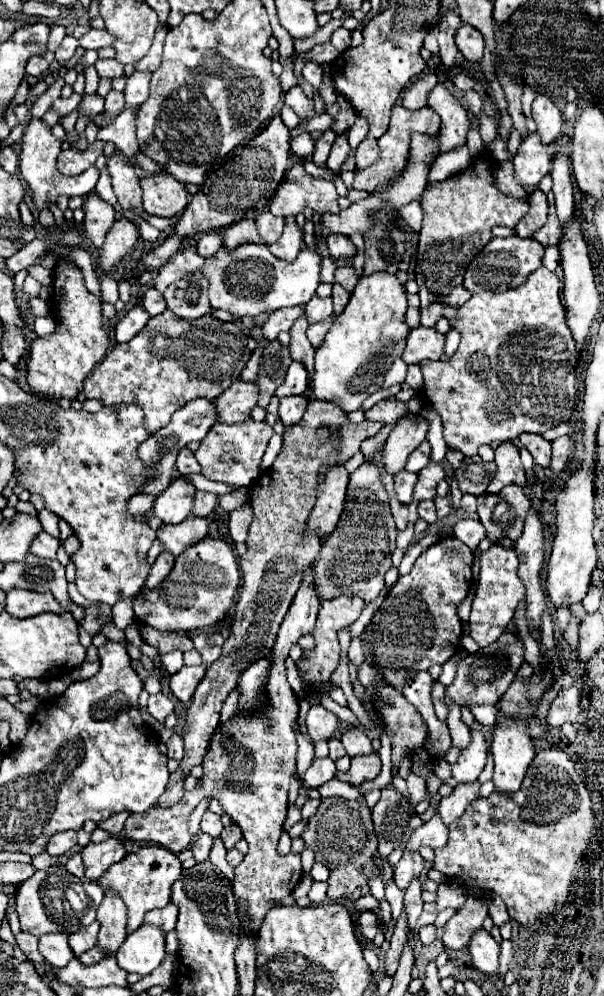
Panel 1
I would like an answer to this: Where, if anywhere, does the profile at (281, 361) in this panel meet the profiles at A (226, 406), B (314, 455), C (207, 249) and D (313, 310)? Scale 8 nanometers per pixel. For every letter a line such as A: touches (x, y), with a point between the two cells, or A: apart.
A: touches (258, 392)
B: apart
C: apart
D: apart

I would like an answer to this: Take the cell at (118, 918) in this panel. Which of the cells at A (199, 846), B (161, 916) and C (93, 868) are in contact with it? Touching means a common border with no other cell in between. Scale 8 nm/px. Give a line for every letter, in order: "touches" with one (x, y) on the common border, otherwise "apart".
A: apart
B: apart
C: apart

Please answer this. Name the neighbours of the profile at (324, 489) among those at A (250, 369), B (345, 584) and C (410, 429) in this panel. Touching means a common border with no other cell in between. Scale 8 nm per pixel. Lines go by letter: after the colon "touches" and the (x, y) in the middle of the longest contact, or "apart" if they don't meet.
A: apart
B: touches (343, 507)
C: apart

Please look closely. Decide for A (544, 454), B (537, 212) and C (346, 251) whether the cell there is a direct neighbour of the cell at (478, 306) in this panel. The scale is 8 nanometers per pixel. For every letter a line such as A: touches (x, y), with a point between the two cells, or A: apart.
A: touches (530, 432)
B: apart
C: apart

